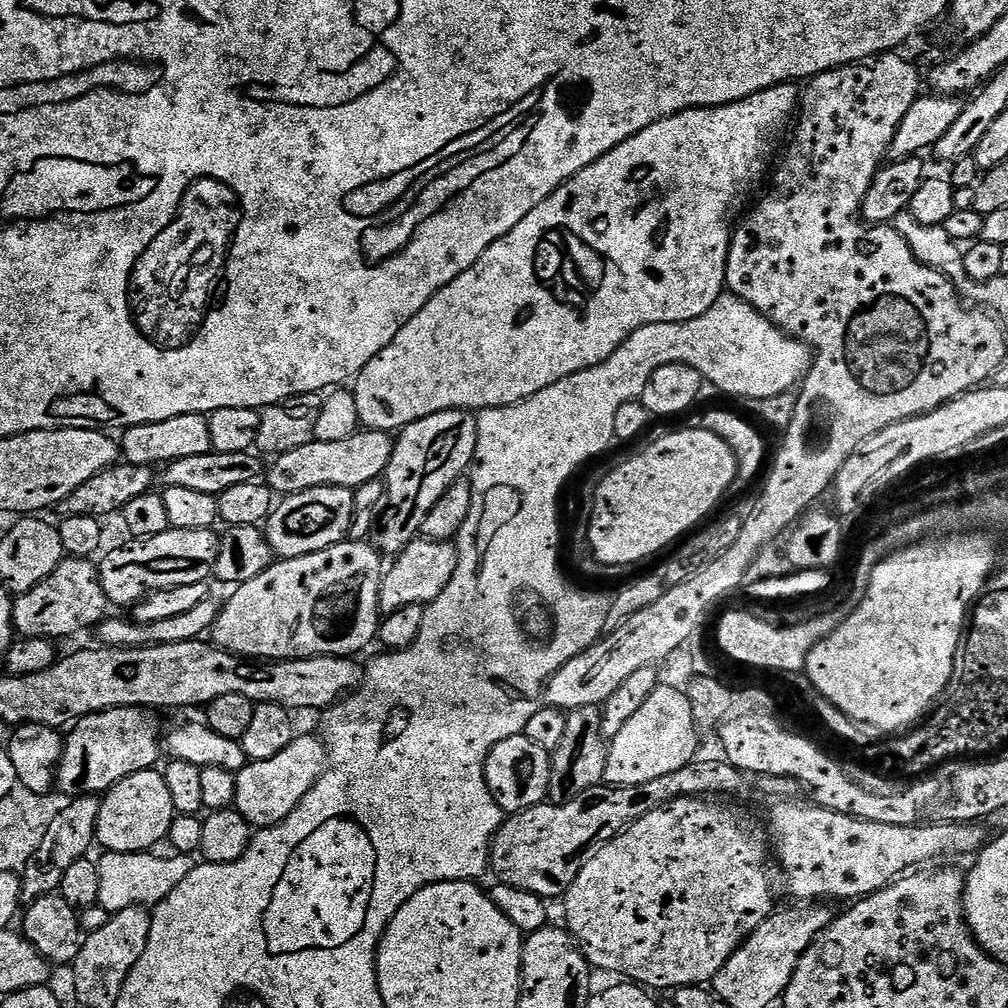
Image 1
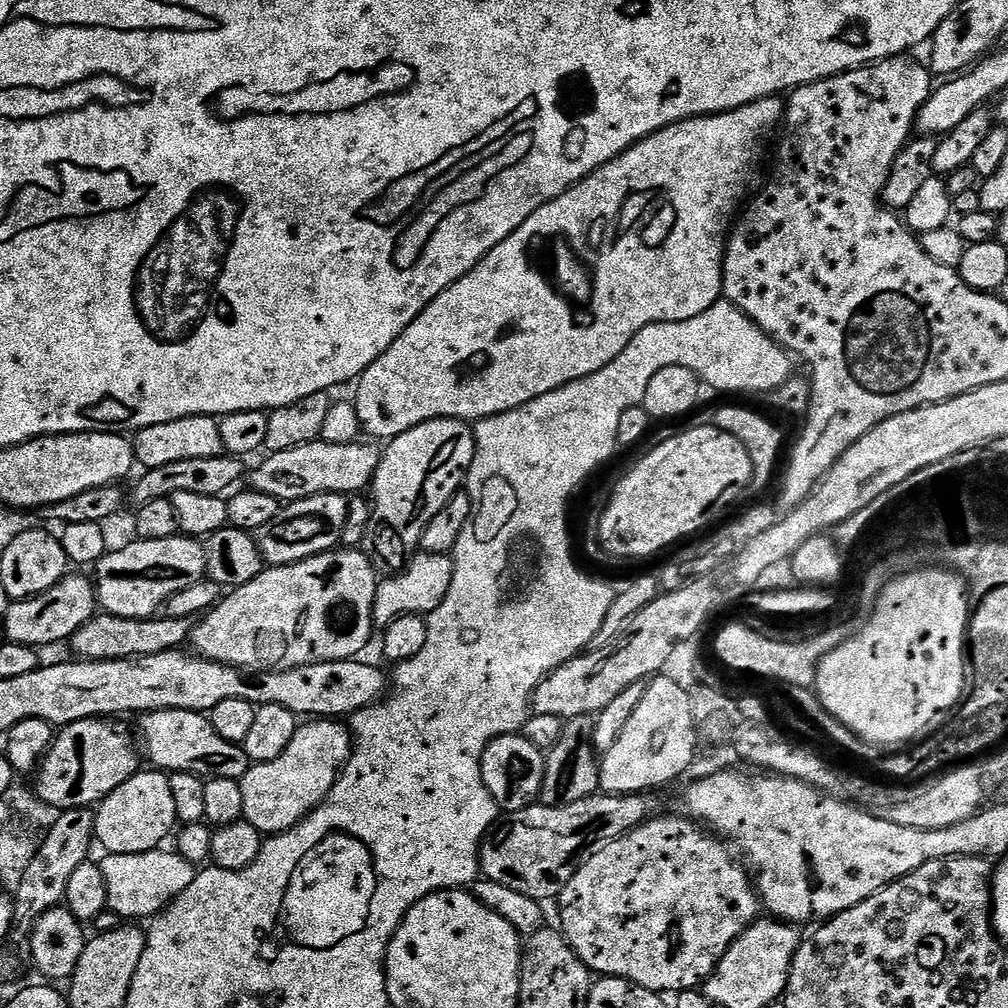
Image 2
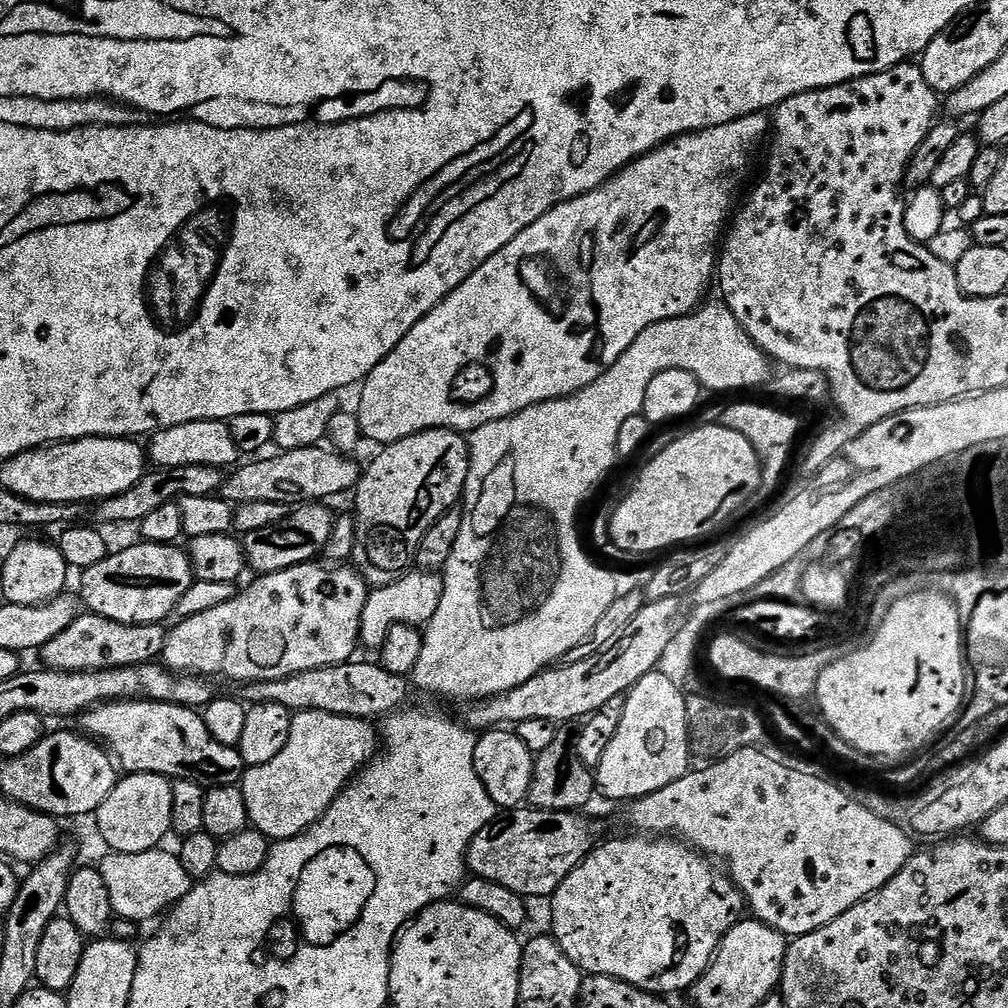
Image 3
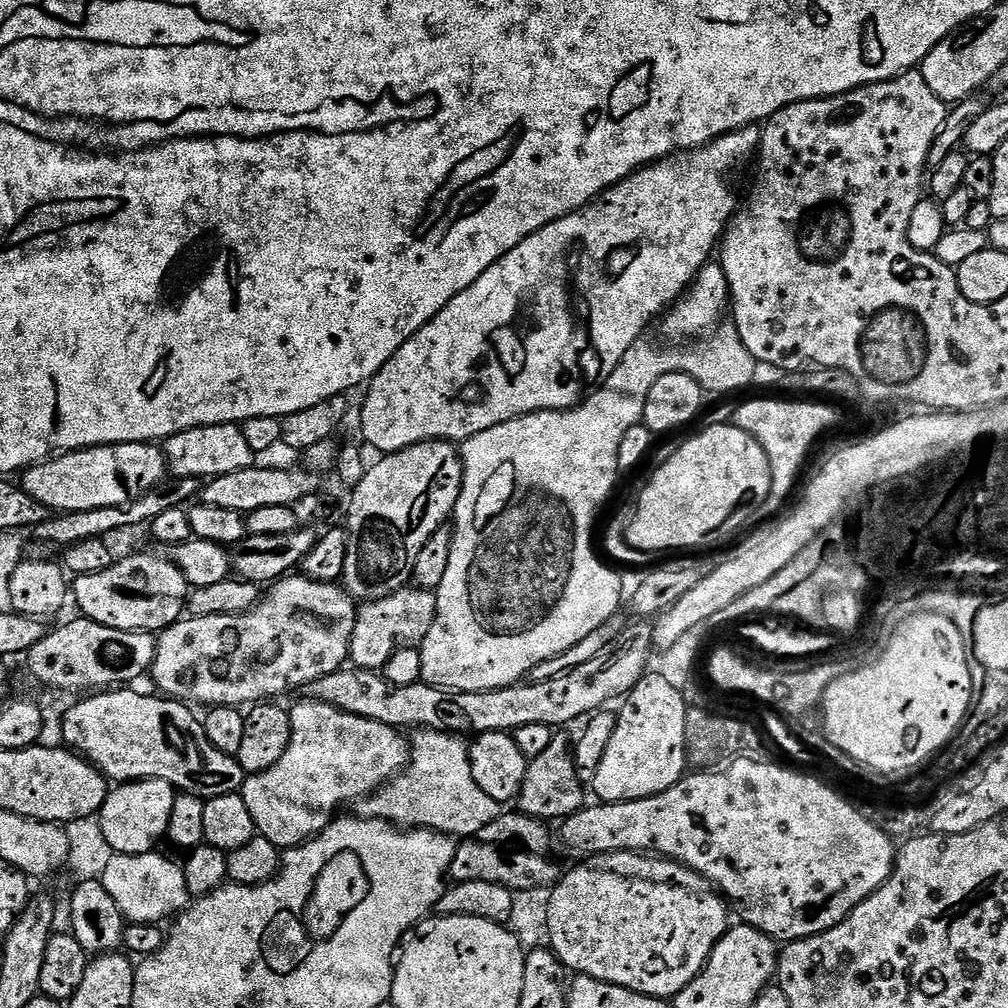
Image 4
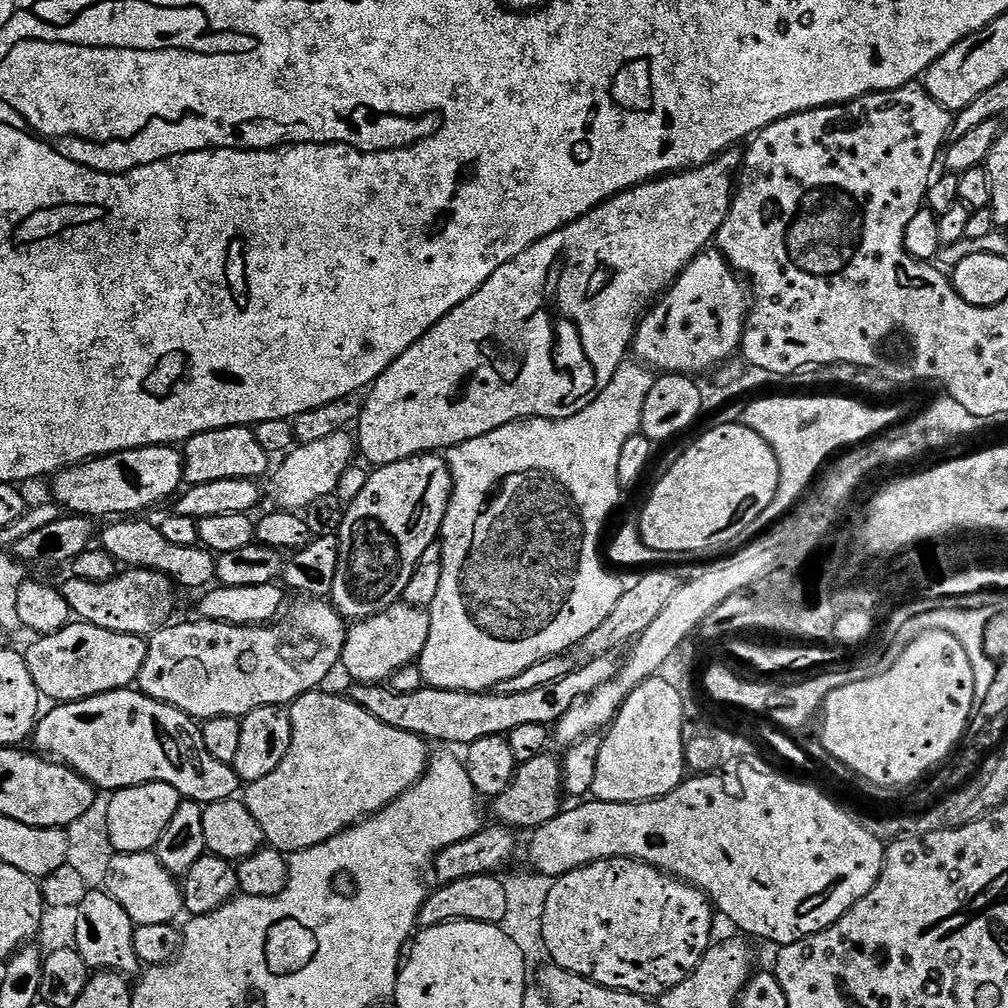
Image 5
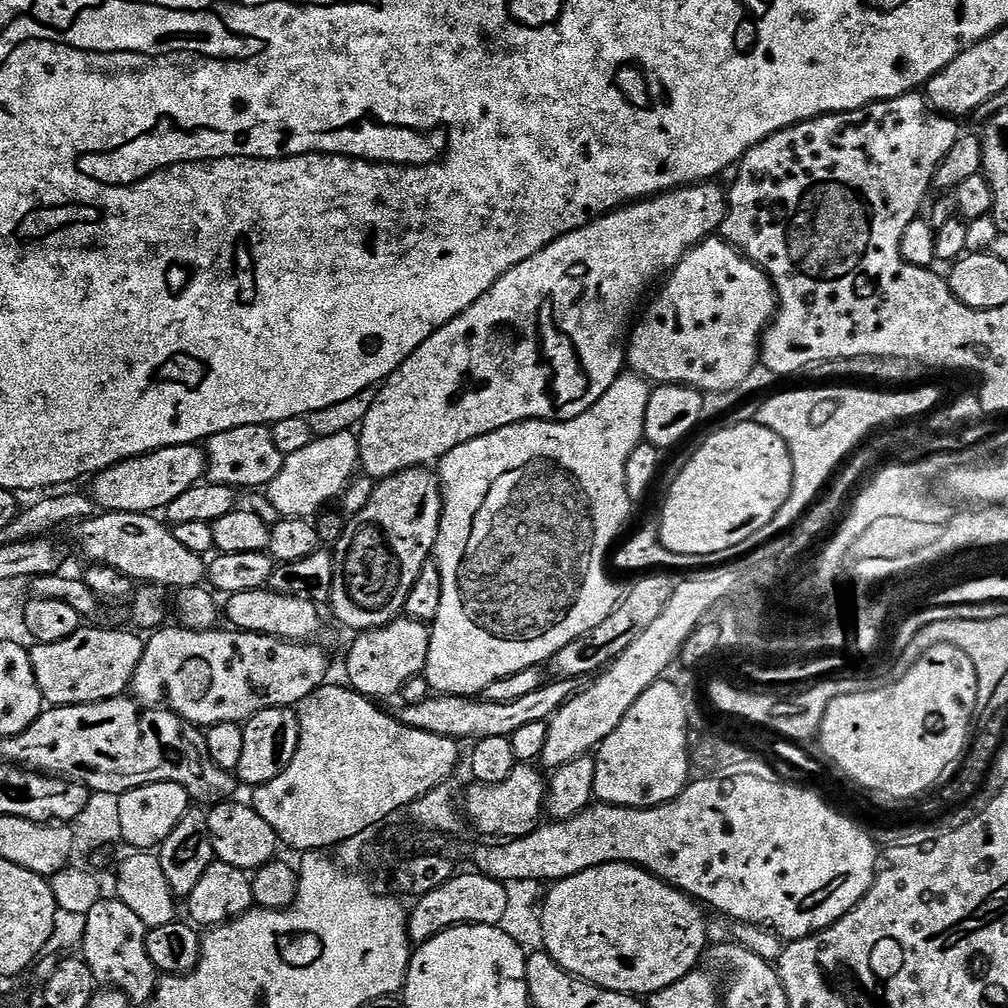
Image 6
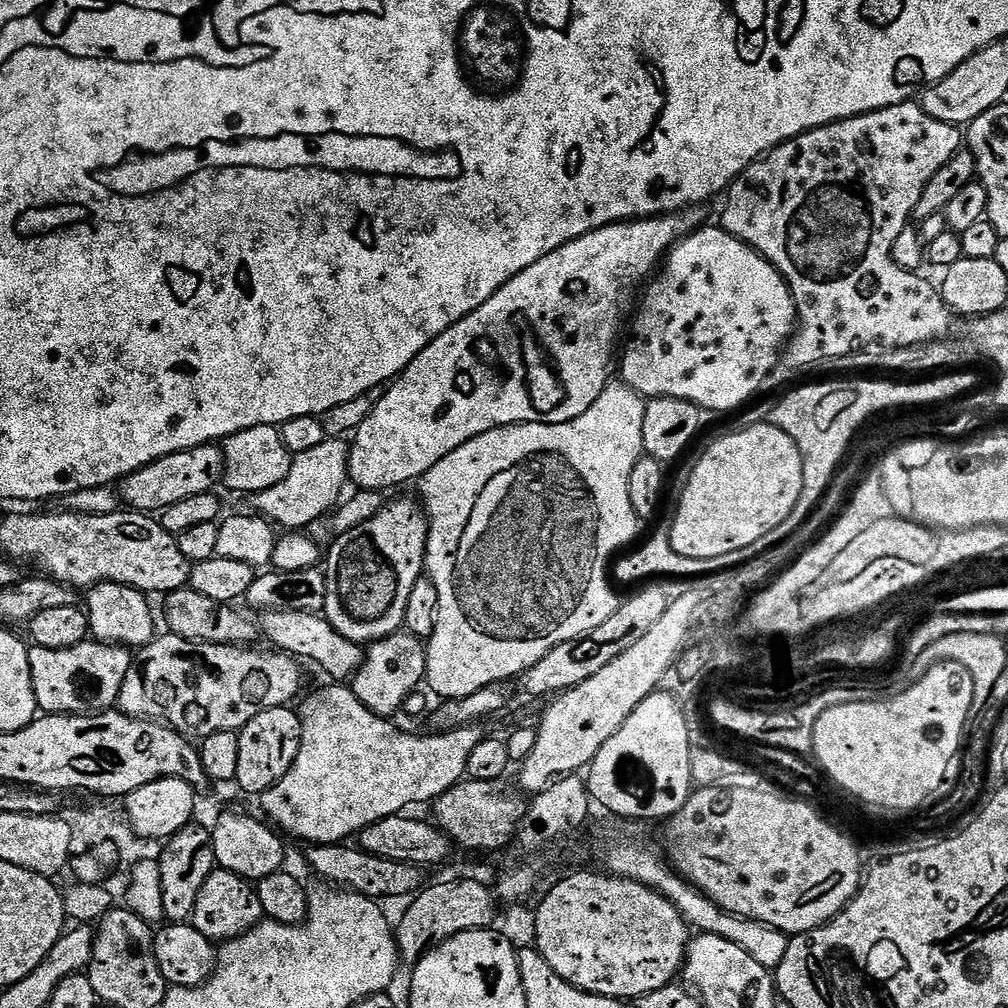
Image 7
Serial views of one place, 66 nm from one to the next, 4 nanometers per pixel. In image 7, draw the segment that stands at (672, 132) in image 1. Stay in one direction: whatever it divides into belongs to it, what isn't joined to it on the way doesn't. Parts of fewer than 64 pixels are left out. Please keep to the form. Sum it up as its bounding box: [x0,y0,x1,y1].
[349,206,705,493]

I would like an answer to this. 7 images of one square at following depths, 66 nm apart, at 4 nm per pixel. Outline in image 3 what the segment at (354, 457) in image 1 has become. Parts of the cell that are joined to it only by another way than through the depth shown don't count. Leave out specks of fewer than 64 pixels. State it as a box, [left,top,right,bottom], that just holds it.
[220,446,362,506]

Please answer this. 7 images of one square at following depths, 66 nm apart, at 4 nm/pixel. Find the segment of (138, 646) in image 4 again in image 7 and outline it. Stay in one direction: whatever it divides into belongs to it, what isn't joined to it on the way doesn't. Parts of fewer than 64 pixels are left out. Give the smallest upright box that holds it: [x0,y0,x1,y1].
[28,638,133,716]

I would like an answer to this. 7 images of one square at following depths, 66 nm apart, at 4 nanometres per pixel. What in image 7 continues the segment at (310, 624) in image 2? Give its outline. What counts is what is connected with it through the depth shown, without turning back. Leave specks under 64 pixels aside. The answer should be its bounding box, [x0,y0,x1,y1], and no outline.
[119,634,301,738]

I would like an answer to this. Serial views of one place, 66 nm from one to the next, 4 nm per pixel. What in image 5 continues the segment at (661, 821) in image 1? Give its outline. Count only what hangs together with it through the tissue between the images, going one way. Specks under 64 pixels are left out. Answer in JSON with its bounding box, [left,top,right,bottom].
[542,860,714,998]

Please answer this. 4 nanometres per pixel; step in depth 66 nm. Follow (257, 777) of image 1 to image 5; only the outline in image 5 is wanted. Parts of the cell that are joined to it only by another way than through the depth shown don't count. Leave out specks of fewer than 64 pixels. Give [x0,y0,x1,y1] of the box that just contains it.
[242,691,430,854]

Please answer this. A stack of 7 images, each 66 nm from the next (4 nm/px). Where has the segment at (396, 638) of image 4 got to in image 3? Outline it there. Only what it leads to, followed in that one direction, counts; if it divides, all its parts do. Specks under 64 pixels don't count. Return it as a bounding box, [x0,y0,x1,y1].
[360,570,444,650]

